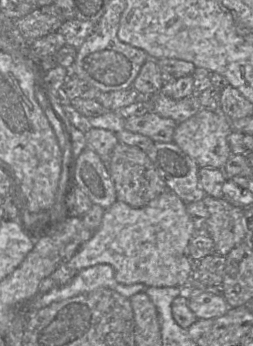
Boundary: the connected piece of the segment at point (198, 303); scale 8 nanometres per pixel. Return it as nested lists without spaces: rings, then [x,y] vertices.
[[[188,290],[188,306],[197,319],[217,318],[231,308],[219,290]]]

